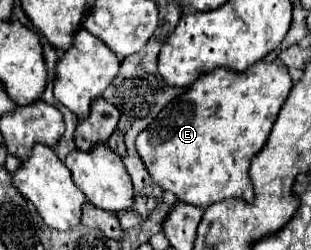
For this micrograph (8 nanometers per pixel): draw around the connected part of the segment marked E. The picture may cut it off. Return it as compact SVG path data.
M262 60L246 72L216 68L204 74L138 134L136 148L150 178L186 204L210 206L226 198L252 202L248 164L266 144L290 88L288 70Z

